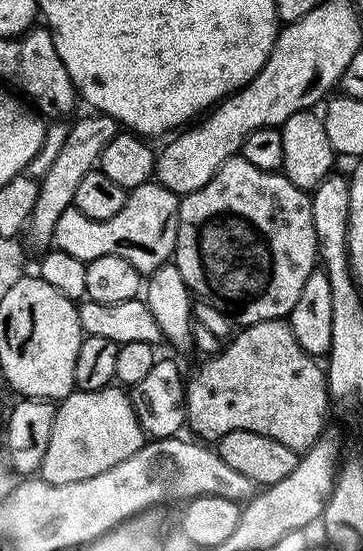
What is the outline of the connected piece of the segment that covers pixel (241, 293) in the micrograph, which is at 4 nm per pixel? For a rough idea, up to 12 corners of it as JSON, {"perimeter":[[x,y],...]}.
{"perimeter":[[227,159],[180,200],[182,281],[245,324],[317,270],[309,192]]}

